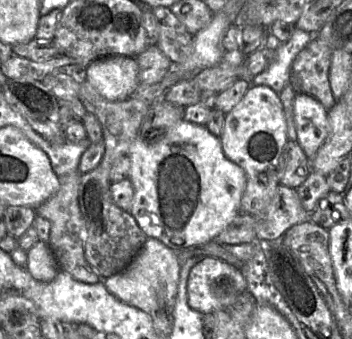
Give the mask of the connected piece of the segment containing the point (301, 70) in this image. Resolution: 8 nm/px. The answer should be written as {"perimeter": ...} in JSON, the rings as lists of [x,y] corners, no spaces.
{"perimeter":[[[313,38],[294,59],[290,73],[290,84],[296,93],[314,97],[328,111],[336,103],[329,82],[332,53],[325,42]]]}

